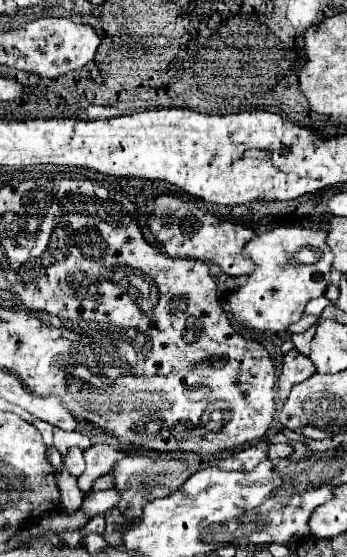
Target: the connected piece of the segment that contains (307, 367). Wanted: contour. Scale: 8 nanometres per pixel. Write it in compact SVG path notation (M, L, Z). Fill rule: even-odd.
M291 349L289 353L283 355L283 367L281 367L281 375L279 375L279 383L277 383L277 389L279 389L279 397L281 399L287 399L291 387L295 383L301 383L305 381L309 375L315 373L315 365L313 361L309 361L307 355L299 353L297 349Z

